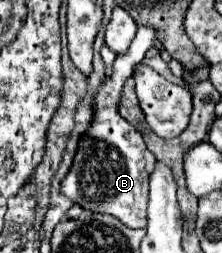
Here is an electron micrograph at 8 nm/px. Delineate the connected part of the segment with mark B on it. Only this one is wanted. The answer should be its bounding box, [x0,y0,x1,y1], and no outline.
[60,27,156,229]

